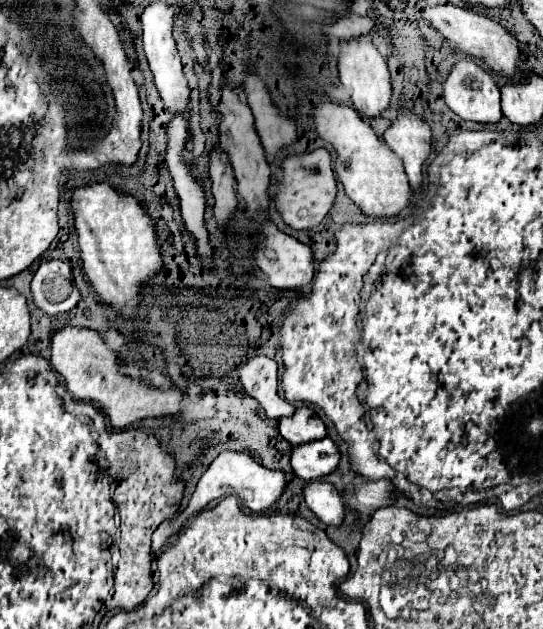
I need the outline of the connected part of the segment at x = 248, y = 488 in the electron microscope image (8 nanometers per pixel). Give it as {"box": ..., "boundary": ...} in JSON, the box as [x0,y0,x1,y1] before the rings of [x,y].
{"box":[152,451,286,553],"boundary":[[[224,451],[224,453],[220,453],[212,461],[212,465],[200,477],[200,481],[196,485],[196,491],[192,493],[192,499],[188,501],[188,507],[182,513],[178,513],[172,521],[162,523],[158,527],[158,531],[152,535],[152,553],[156,553],[172,535],[176,535],[182,529],[182,525],[192,515],[196,515],[202,509],[206,509],[212,501],[222,499],[222,497],[228,497],[228,495],[236,495],[240,499],[240,503],[244,503],[248,509],[252,509],[252,511],[264,511],[264,509],[276,505],[276,501],[284,493],[284,487],[286,487],[286,475],[284,475],[284,471],[272,471],[272,469],[256,463],[250,455],[234,453],[234,451]]]}

